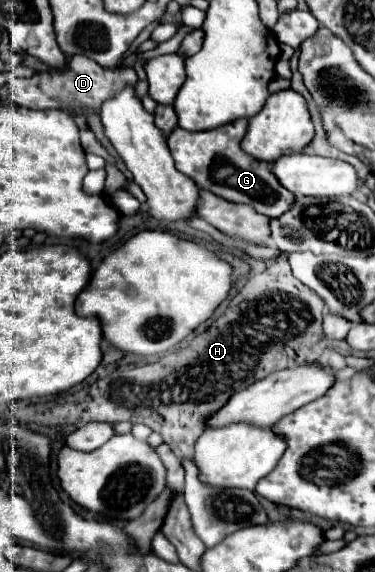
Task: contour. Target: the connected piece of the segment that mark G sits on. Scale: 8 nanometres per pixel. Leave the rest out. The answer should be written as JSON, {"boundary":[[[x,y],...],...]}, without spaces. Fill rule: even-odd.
{"boundary":[[[241,118],[205,132],[187,132],[183,128],[175,128],[169,136],[171,156],[175,160],[175,168],[193,178],[201,190],[213,192],[215,196],[221,196],[229,202],[249,204],[257,212],[277,218],[289,210],[289,206],[295,202],[295,194],[279,186],[279,180],[275,180],[275,174],[271,174],[271,166],[267,162],[255,160],[241,150],[239,142],[247,132],[247,122],[247,118]]]}

